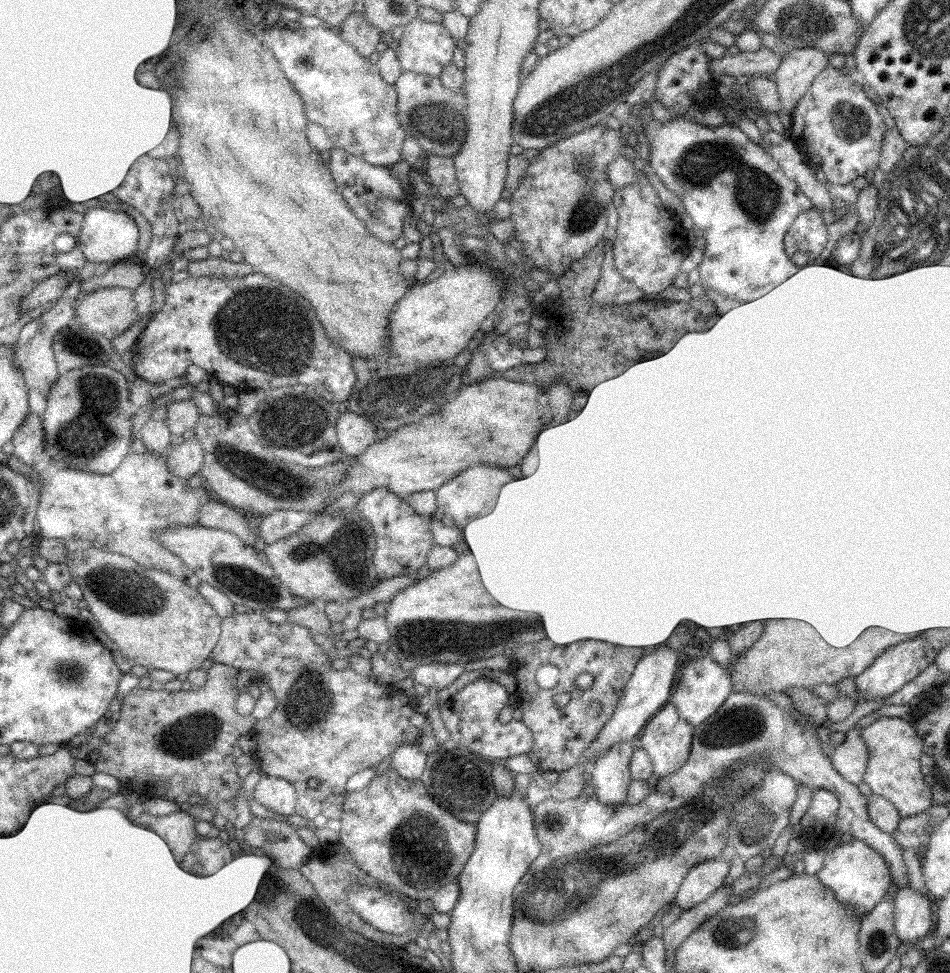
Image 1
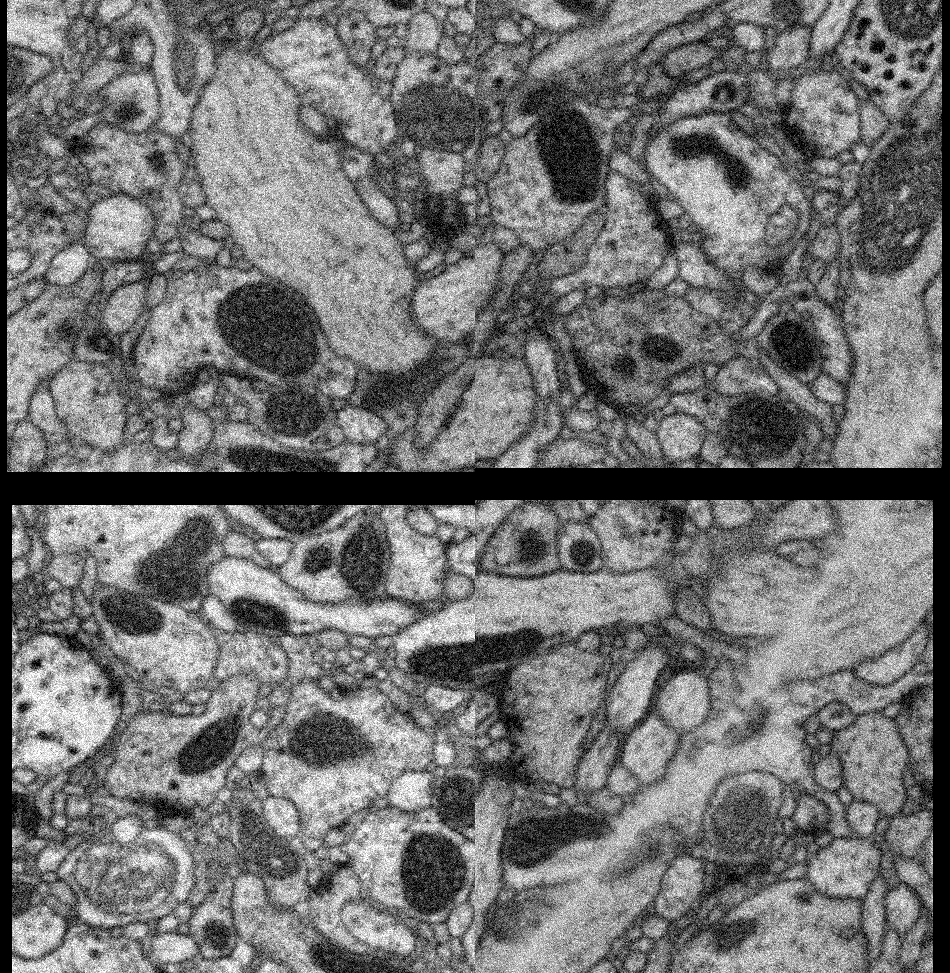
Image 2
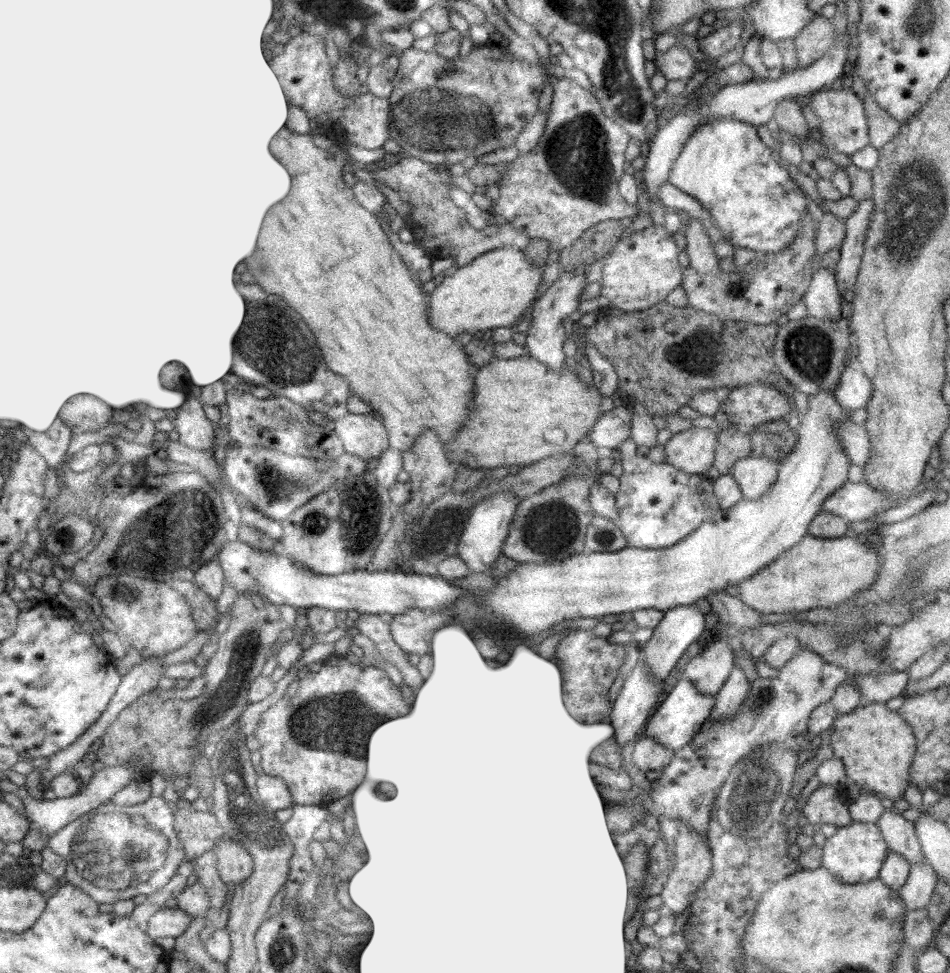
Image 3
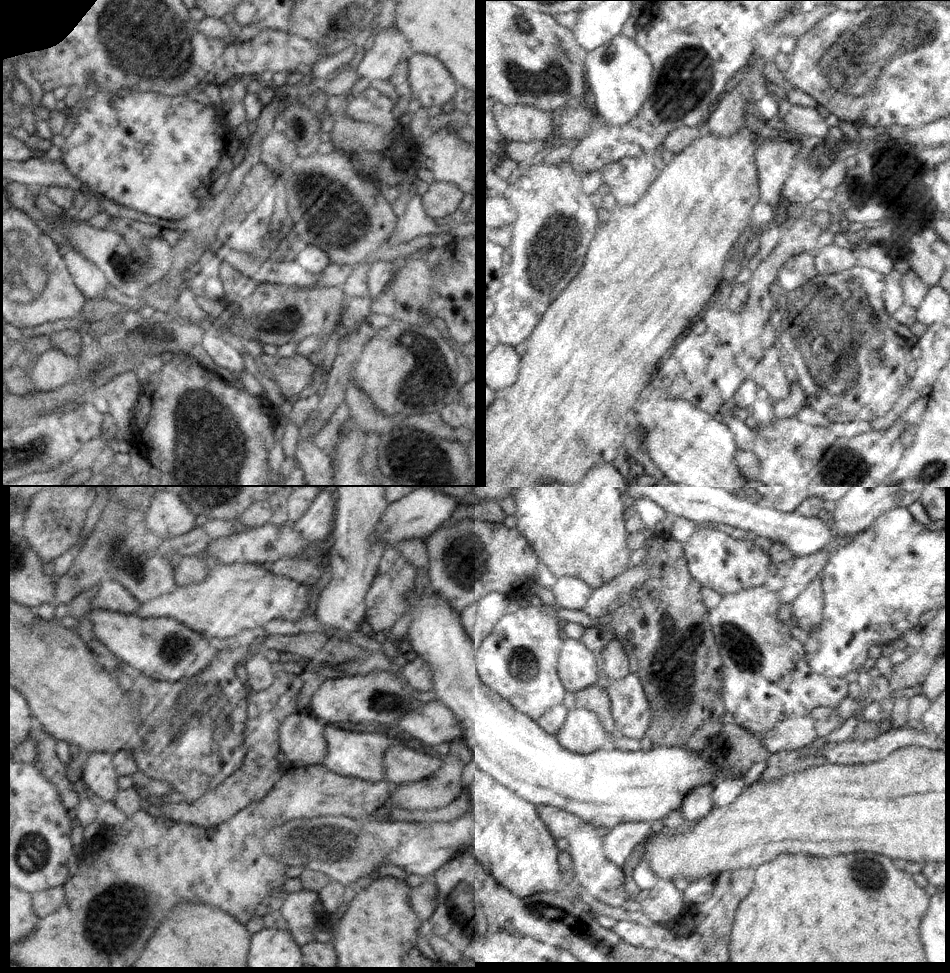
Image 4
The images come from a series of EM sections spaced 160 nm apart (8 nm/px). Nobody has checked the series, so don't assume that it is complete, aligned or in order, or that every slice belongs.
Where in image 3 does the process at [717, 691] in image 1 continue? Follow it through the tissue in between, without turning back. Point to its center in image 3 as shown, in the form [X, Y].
[707, 672]

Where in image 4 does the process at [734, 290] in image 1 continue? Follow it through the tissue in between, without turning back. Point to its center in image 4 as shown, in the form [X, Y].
[875, 589]

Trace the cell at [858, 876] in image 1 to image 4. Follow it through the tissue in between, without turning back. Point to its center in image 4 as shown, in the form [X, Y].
[274, 954]

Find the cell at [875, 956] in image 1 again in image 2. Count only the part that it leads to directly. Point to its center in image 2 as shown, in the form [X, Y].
[874, 917]

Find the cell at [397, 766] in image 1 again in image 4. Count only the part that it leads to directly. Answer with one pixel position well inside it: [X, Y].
[167, 515]

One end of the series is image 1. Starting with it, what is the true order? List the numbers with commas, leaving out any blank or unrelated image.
1, 2, 3, 4

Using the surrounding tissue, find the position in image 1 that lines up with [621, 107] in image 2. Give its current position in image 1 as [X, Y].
[635, 119]

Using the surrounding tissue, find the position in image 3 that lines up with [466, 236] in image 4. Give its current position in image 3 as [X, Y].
[237, 414]

